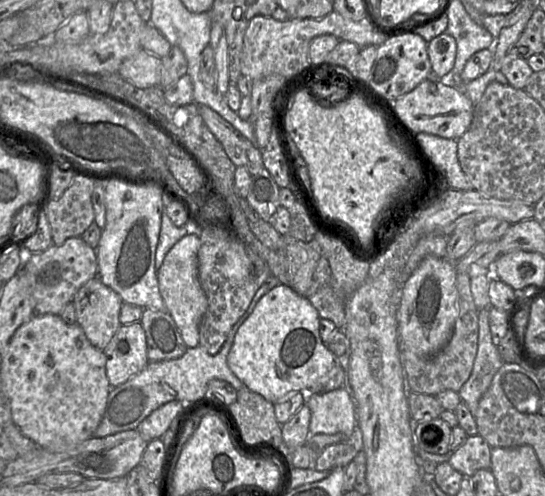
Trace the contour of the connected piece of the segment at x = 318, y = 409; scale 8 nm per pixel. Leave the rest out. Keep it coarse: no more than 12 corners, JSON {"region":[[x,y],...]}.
{"region":[[347,387],[307,393],[309,436],[343,433],[356,426]]}

